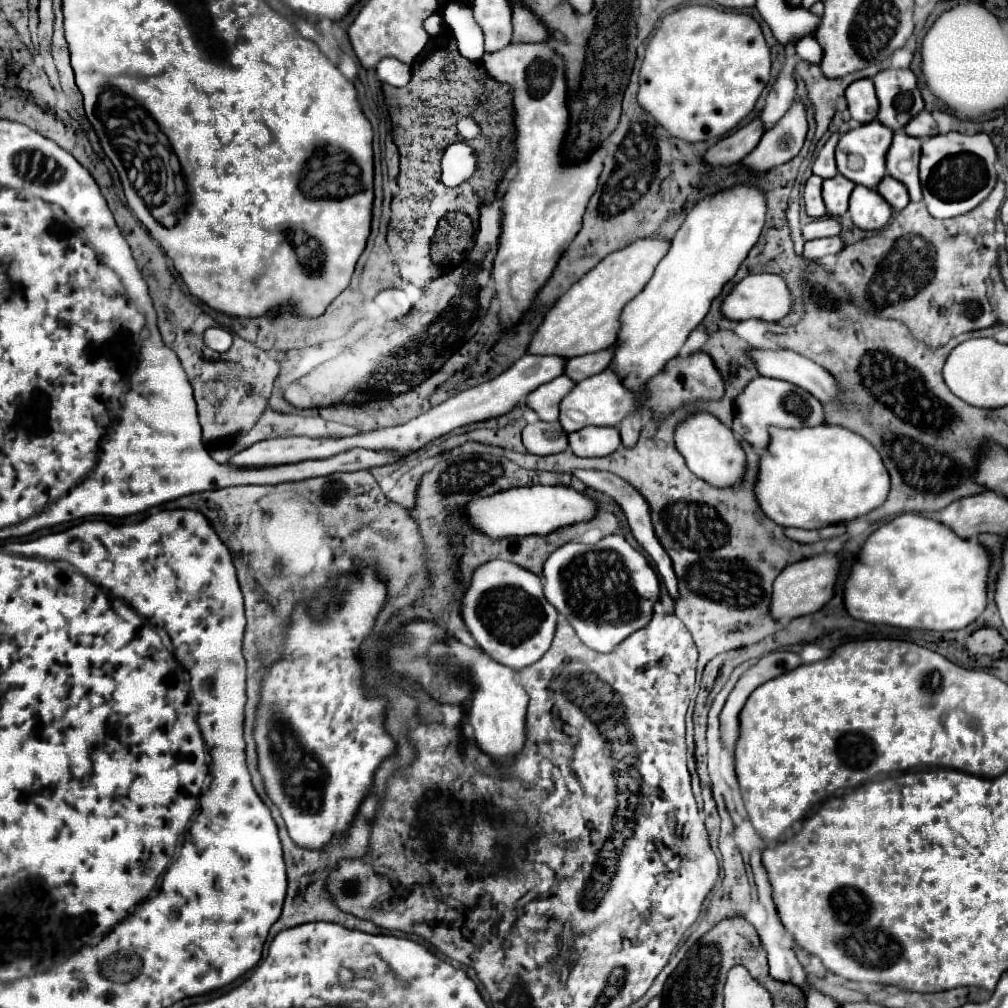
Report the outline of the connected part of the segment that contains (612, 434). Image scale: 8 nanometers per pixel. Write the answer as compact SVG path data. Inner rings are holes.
M592 426L568 434L568 442L572 452L580 458L610 456L622 444L616 428L592 428Z

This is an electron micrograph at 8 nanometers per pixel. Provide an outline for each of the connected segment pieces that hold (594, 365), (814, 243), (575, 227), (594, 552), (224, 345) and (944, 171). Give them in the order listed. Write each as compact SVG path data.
M616 344L606 348L606 350L600 350L600 352L592 352L592 354L570 358L564 374L568 374L574 382L582 382L584 378L606 370L610 366L612 358L614 358L614 352L616 352Z
M836 236L836 238L822 238L822 240L810 240L804 246L804 258L808 260L818 260L824 258L828 254L836 254L838 250L844 248L844 242Z
M508 44L496 54L484 54L482 64L490 78L512 88L516 112L516 174L506 182L500 198L502 232L492 268L494 290L500 300L498 318L502 326L512 328L552 278L560 254L580 232L586 206L604 168L606 144L580 162L564 158L564 142L570 128L566 62L548 44Z
M612 534L598 544L568 542L554 550L544 564L544 594L556 610L568 618L580 640L596 650L610 652L628 634L652 620L652 608L660 600L660 580L648 560L634 550L624 536Z
M208 328L204 332L204 344L216 352L224 352L230 348L232 336L230 336L230 332L226 332L222 328Z
M948 132L928 138L922 144L920 158L920 182L924 204L934 218L954 218L976 208L996 184L996 148L988 134L966 136L960 132Z

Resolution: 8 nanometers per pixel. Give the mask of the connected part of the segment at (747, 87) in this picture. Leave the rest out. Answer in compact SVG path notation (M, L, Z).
M692 4L666 14L656 34L652 36L640 68L638 102L672 136L688 142L698 142L724 136L736 128L736 124L752 112L768 80L770 50L766 46L760 24L750 14Z

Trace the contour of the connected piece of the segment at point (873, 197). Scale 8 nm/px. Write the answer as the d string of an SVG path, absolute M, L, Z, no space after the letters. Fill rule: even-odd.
M856 186L850 196L850 216L860 230L882 230L892 214L892 208L872 188Z

